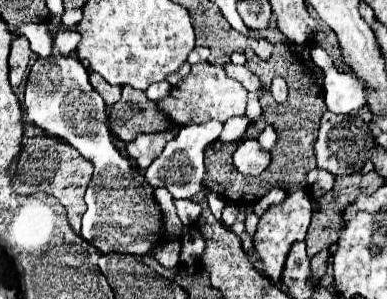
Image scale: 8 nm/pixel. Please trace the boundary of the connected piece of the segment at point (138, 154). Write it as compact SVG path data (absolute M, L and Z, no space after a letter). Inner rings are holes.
M176 129L175 131L139 135L135 141L127 143L127 155L137 163L137 167L147 169L153 163L153 159L163 153L165 143L173 139L177 133Z

